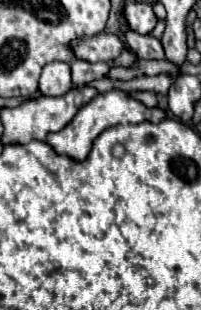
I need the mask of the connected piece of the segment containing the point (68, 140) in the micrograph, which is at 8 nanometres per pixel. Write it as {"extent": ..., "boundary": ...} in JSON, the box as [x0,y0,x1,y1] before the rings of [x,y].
{"extent":[46,91,164,161],"boundary":[[[108,91],[108,93],[100,93],[96,95],[90,103],[86,103],[78,113],[76,117],[64,127],[60,129],[58,133],[48,133],[46,135],[46,143],[58,153],[58,155],[66,155],[70,157],[72,161],[84,161],[92,149],[92,143],[94,139],[104,131],[104,129],[110,129],[110,127],[116,127],[116,125],[122,125],[122,123],[142,123],[142,121],[150,121],[150,123],[160,123],[164,119],[164,111],[160,107],[156,109],[148,109],[146,105],[142,105],[140,101],[132,99],[128,93],[124,91]]]}

